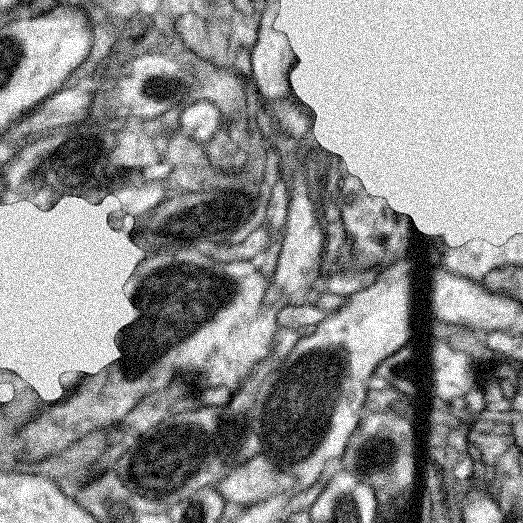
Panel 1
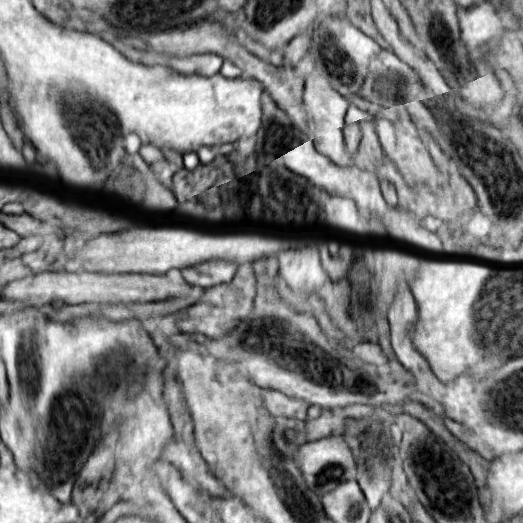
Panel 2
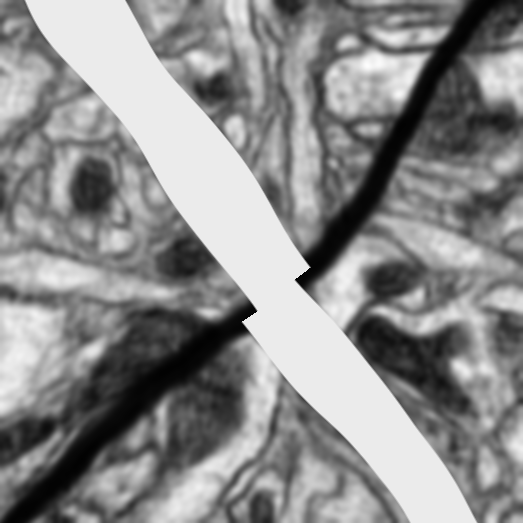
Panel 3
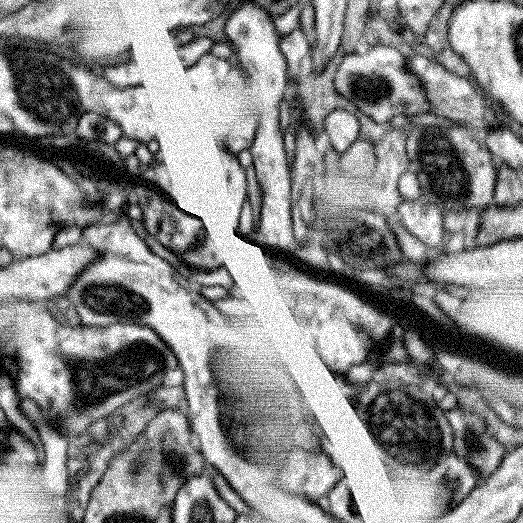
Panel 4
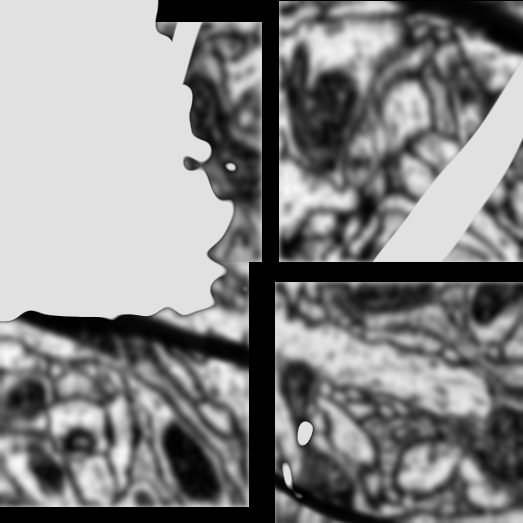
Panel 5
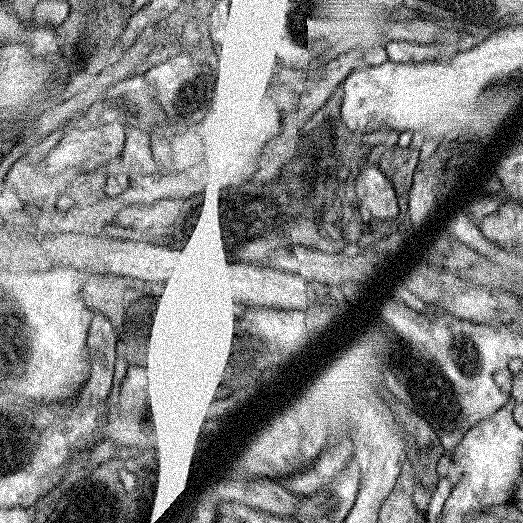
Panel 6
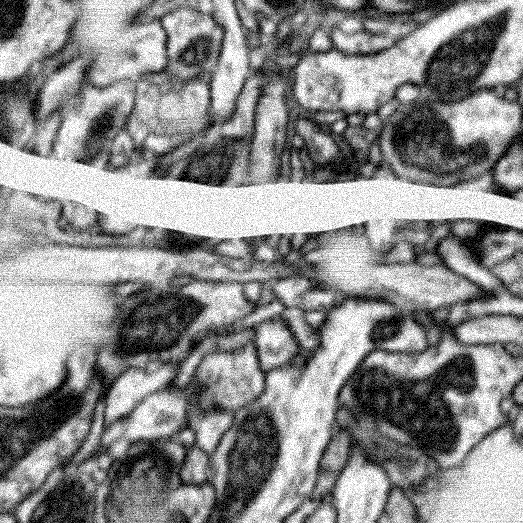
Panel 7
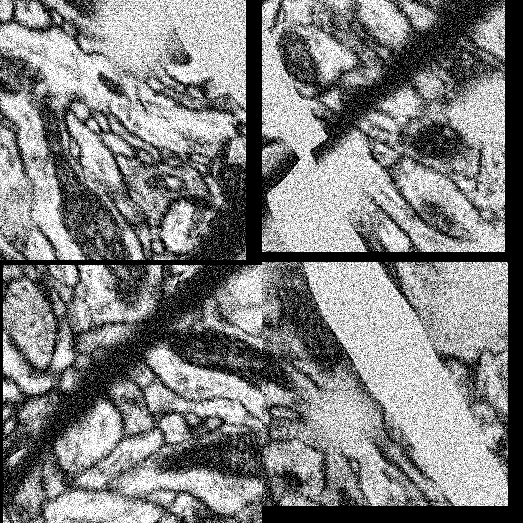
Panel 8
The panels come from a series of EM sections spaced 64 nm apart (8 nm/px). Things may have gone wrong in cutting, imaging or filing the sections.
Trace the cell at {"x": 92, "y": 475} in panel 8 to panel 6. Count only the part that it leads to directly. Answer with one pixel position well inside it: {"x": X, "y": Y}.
{"x": 331, "y": 466}

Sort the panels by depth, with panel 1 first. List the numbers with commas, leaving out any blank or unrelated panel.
1, 4, 3, 7, 6, 2, 5, 8

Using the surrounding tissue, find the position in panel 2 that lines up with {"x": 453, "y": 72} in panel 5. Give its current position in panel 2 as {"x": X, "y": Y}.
{"x": 193, "y": 374}

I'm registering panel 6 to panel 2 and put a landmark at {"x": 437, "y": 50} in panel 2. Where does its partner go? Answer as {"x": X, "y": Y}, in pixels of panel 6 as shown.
{"x": 87, "y": 66}

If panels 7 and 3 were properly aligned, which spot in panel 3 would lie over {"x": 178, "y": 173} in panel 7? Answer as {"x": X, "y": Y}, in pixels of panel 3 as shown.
{"x": 170, "y": 247}

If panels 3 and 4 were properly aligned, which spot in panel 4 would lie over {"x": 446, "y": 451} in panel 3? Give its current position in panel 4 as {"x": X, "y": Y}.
{"x": 93, "y": 463}

